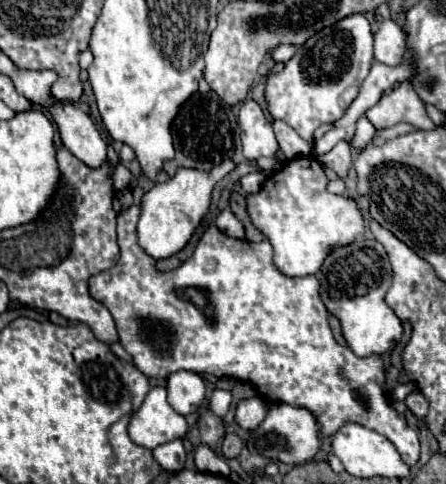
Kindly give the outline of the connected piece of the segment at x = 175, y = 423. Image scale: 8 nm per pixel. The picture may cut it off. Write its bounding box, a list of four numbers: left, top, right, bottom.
[128,386,186,450]

